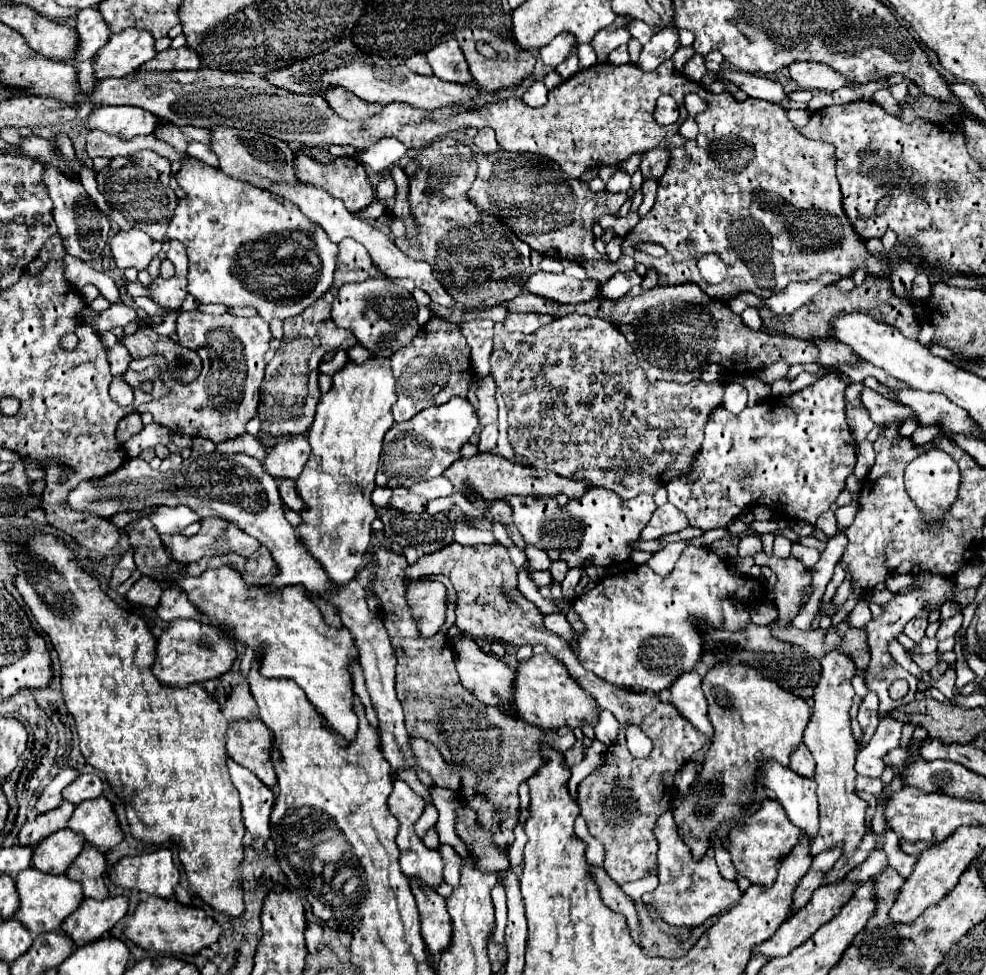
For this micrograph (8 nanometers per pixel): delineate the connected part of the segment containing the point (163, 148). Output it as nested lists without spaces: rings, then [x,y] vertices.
[[[92,130],[92,132],[88,132],[88,138],[86,138],[86,152],[88,152],[90,158],[96,158],[96,156],[106,156],[106,158],[130,156],[136,150],[142,150],[142,148],[156,150],[158,154],[168,158],[170,162],[186,158],[186,156],[178,154],[170,144],[158,140],[154,134],[150,134],[150,136],[136,136],[132,140],[120,140],[118,136],[110,136],[106,132]]]

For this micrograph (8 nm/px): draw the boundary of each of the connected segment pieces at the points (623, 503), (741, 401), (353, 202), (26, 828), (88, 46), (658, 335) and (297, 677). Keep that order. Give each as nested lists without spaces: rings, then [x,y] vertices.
[[[590,488],[582,498],[578,500],[568,500],[566,506],[556,506],[554,498],[532,498],[532,496],[508,496],[506,500],[510,500],[512,506],[512,514],[514,514],[514,524],[520,530],[522,538],[528,544],[534,544],[538,548],[542,548],[550,560],[564,560],[568,562],[570,568],[574,566],[612,566],[618,562],[628,560],[630,556],[630,548],[626,546],[632,540],[640,538],[642,528],[648,524],[650,516],[656,510],[656,504],[652,500],[650,494],[640,494],[632,500],[622,500],[618,494],[612,494],[612,490],[606,488]]]
[[[730,382],[726,384],[726,394],[724,394],[724,408],[730,410],[732,414],[740,414],[746,408],[746,388],[742,384]]]
[[[296,152],[296,176],[300,178],[300,182],[304,182],[308,186],[320,186],[328,194],[332,194],[336,198],[342,198],[344,206],[350,212],[356,212],[356,210],[374,202],[374,188],[368,180],[368,174],[366,174],[364,166],[358,164],[356,158],[336,158],[334,162],[320,164],[320,162],[312,160],[310,156],[306,156],[304,152]]]
[[[62,802],[58,806],[58,810],[50,810],[48,814],[38,814],[34,820],[26,820],[20,834],[18,834],[18,842],[22,846],[36,846],[38,842],[42,842],[52,832],[66,828],[72,812],[74,812],[72,802],[70,804]]]
[[[80,10],[76,16],[76,30],[80,34],[76,62],[92,58],[110,36],[110,28],[98,10]]]
[[[694,282],[682,286],[654,286],[640,294],[640,304],[632,302],[620,316],[614,316],[612,322],[634,348],[648,382],[692,382],[700,376],[702,368],[712,362],[728,370],[746,372],[774,362],[792,366],[794,362],[816,362],[818,358],[816,344],[808,340],[748,330],[726,302],[704,294]]]
[[[172,562],[166,576],[170,582],[180,584],[190,602],[210,618],[210,624],[222,628],[252,650],[262,650],[262,676],[294,680],[328,724],[348,738],[348,742],[354,740],[358,718],[352,712],[352,676],[348,662],[352,656],[358,656],[358,650],[352,644],[350,630],[324,624],[320,610],[304,594],[304,586],[286,586],[270,592],[262,586],[246,586],[230,566],[206,570],[202,576],[186,576],[184,570],[184,564]]]

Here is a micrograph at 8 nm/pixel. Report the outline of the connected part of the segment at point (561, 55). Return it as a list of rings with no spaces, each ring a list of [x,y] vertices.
[[[564,32],[564,34],[558,34],[550,44],[540,48],[540,58],[546,66],[556,68],[570,56],[570,52],[574,48],[576,48],[576,38],[572,38],[572,34],[568,34],[568,32]]]

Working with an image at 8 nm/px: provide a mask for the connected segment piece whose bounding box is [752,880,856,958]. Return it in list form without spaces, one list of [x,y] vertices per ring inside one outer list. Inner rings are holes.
[[[838,880],[838,882],[832,882],[832,884],[820,886],[812,894],[810,902],[804,908],[800,908],[796,914],[792,914],[788,920],[784,920],[782,926],[776,930],[776,934],[772,938],[768,938],[768,942],[762,942],[760,946],[756,946],[756,950],[752,950],[752,954],[762,954],[766,958],[786,956],[792,948],[796,948],[802,942],[806,942],[820,926],[824,926],[826,922],[830,922],[840,912],[840,908],[852,898],[854,890],[856,890],[856,886],[852,886],[852,882],[846,882],[846,880]]]

